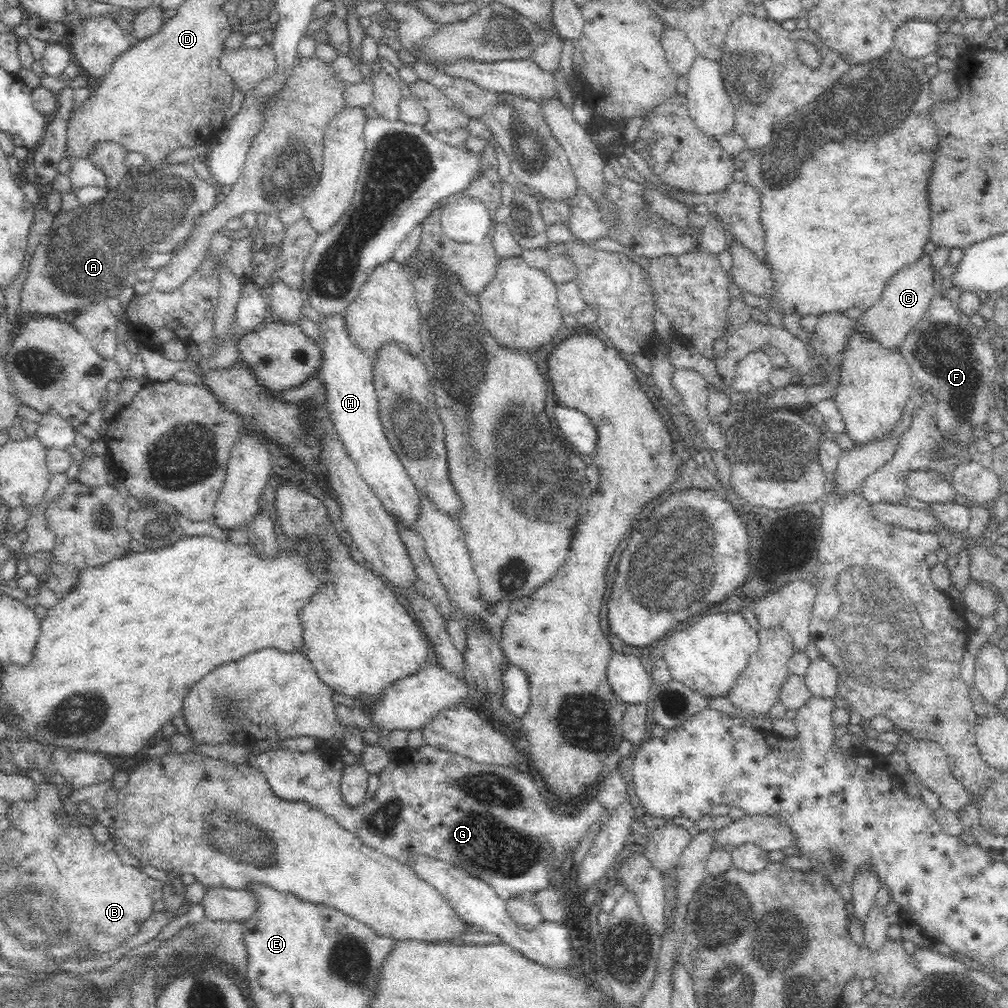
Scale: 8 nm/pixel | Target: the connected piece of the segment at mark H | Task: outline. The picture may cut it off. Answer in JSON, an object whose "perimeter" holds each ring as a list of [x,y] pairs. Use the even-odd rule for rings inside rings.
{"perimeter":[[[343,316],[325,318],[325,324],[320,325],[320,328],[326,339],[325,344],[320,344],[323,347],[323,363],[318,375],[327,387],[327,410],[340,442],[356,471],[380,500],[388,515],[397,522],[398,527],[417,532],[424,542],[422,533],[418,531],[423,498],[384,432],[380,420],[379,398],[373,381],[373,359],[350,343],[344,331]]]}

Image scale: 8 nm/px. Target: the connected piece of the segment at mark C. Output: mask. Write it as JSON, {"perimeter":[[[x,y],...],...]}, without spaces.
{"perimeter":[[[931,255],[922,256],[915,264],[900,269],[889,280],[878,302],[862,311],[858,318],[859,328],[875,334],[875,338],[884,346],[899,346],[904,342],[904,336],[920,322],[920,319],[930,308],[932,299],[938,295],[934,285],[934,272],[936,266],[932,264]]]}

